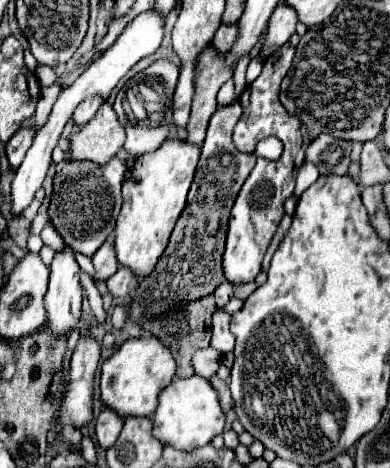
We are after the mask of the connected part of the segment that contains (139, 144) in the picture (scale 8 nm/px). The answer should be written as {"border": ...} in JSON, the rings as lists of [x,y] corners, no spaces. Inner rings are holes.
{"border":[[[123,97],[115,99],[113,109],[115,109],[121,125],[125,127],[127,141],[125,141],[123,149],[127,151],[127,155],[129,155],[131,161],[137,161],[141,155],[145,155],[149,151],[155,151],[167,139],[169,117],[165,117],[165,121],[159,127],[139,127],[139,125],[131,123],[129,115],[123,111]]]}

